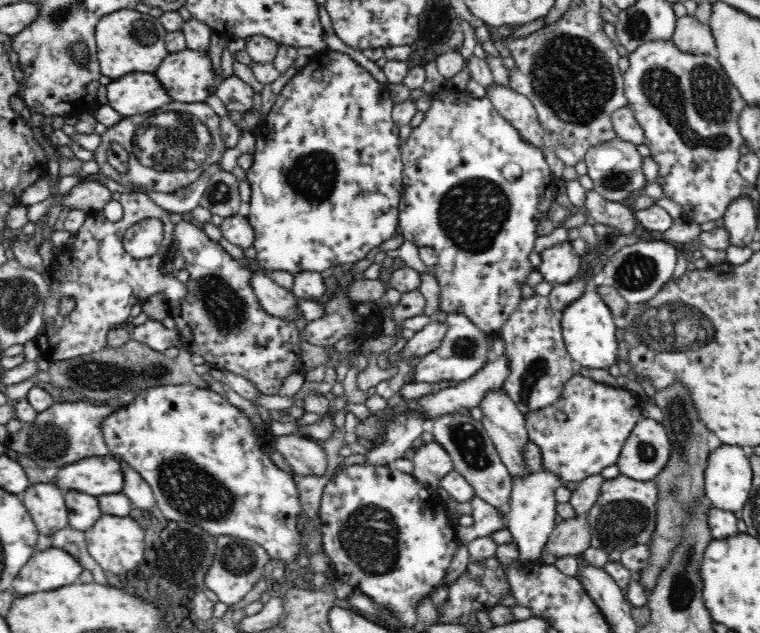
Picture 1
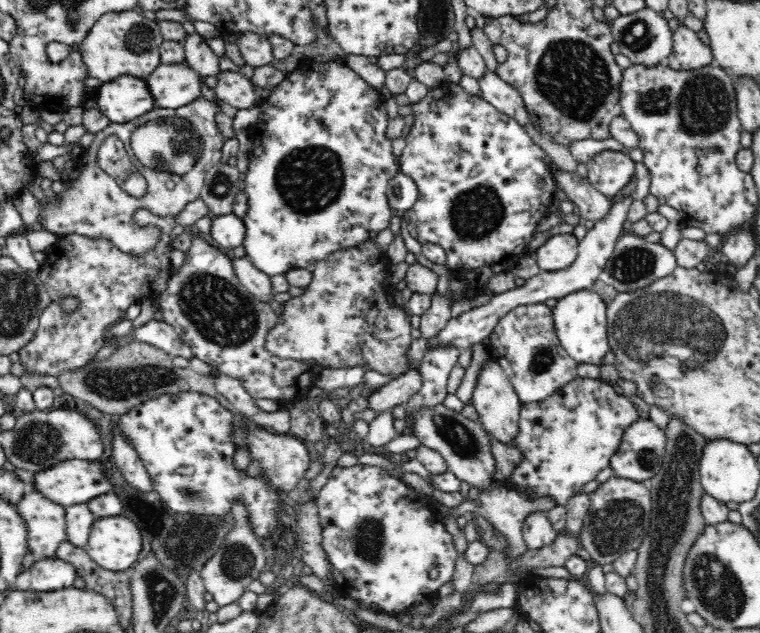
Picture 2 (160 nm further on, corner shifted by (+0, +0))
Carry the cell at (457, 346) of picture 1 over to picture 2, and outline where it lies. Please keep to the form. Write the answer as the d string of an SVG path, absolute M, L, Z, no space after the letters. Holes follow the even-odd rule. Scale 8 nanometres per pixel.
M418 368L408 369L401 375L393 378L368 398L368 407L378 409L380 413L386 409L392 410L398 404L404 403L416 394L424 382L424 375Z

